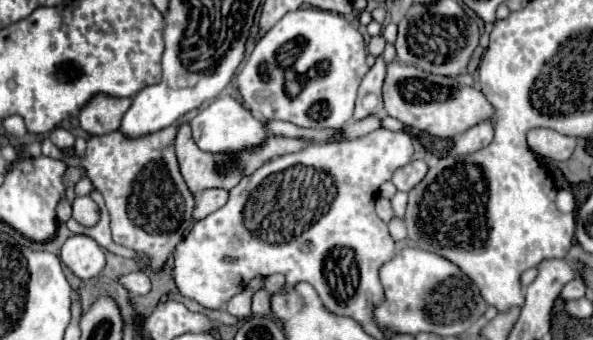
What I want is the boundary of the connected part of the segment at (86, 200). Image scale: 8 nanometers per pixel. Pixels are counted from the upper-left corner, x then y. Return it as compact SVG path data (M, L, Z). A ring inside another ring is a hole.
M84 195L72 201L72 219L76 219L84 227L92 227L98 223L100 211L98 211L98 205L92 201L92 197Z

